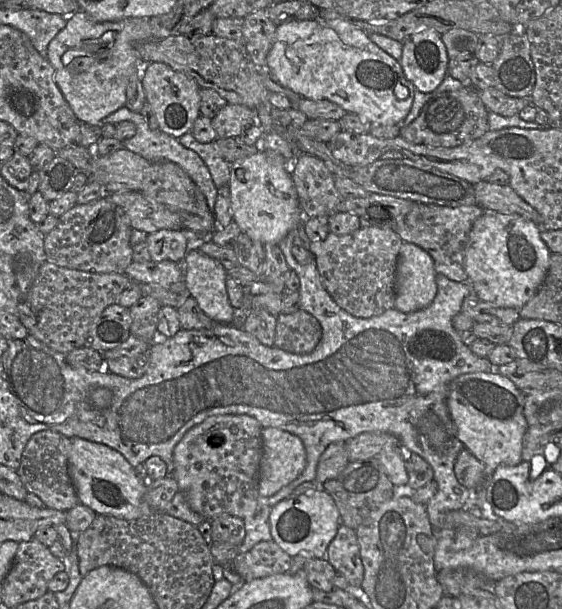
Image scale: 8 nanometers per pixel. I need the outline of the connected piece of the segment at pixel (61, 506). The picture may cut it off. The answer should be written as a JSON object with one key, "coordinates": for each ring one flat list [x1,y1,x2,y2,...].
{"coordinates":[[57,431,37,432,28,440,17,470,17,475,28,492,38,496,46,507,66,512,79,503,79,498,69,476,69,444,70,439]]}

